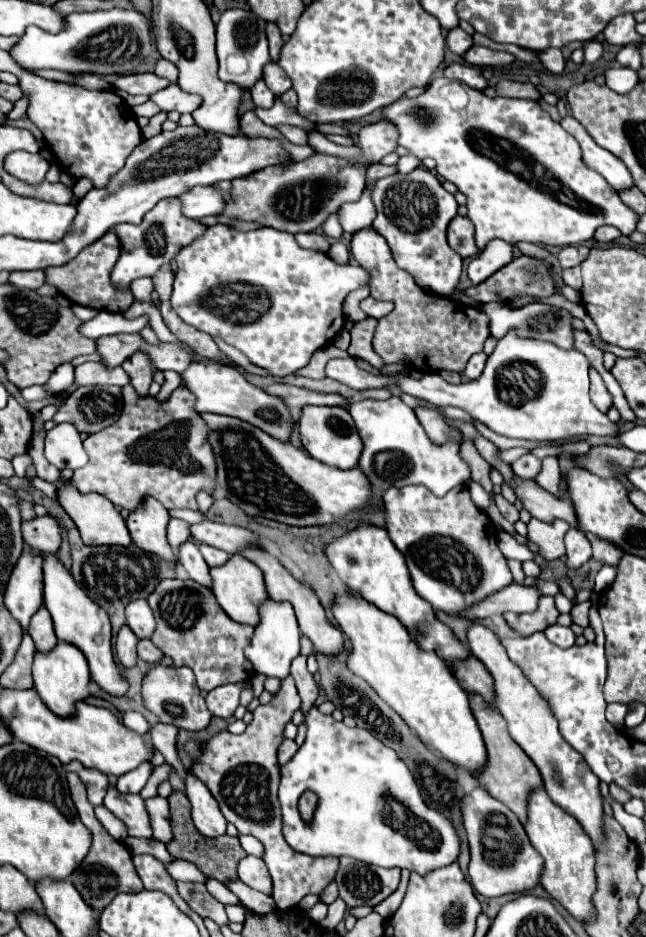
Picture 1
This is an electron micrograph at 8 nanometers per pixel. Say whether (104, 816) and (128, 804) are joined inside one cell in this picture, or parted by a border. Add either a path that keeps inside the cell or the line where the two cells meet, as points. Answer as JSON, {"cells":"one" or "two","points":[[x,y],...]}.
{"cells":"two","points":[[103,804],[118,819],[121,819],[121,822],[123,822],[125,828],[127,828],[128,830],[129,836]]}

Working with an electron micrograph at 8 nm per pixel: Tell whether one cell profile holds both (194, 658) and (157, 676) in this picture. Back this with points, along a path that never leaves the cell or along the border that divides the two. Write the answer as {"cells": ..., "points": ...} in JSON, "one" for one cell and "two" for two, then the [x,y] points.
{"cells":"two","points":[[174,664],[176,664],[177,666],[186,666],[192,669],[194,675],[196,676],[198,687],[201,690]]}

